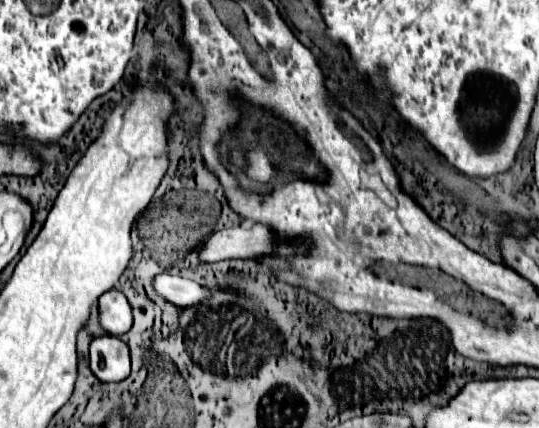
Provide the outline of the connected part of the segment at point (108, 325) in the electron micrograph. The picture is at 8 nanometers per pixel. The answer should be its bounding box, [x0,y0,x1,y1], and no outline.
[100,290,132,336]

